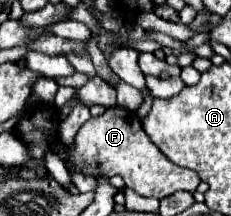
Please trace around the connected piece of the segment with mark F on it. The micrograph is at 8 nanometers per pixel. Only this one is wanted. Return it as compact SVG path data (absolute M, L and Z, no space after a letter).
M120 106L108 108L102 116L90 118L76 134L74 144L66 146L66 168L78 168L84 176L92 178L112 178L120 174L126 182L126 188L134 190L140 196L154 196L158 200L188 190L194 192L200 184L200 178L194 170L176 166L170 158L162 154L158 146L144 134L140 118L136 112L124 110Z

